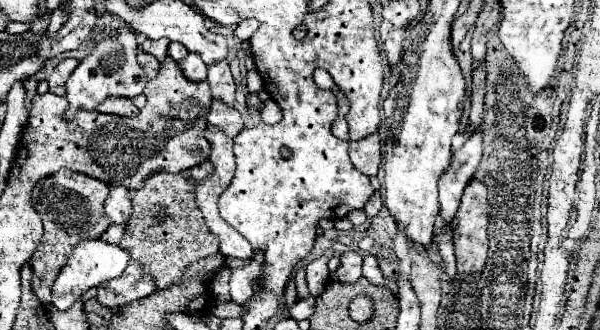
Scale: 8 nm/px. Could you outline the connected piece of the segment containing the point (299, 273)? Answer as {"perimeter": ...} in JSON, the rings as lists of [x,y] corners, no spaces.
{"perimeter":[[[298,268],[296,270],[296,292],[298,292],[298,298],[308,298],[310,292],[308,292],[308,284],[306,284],[306,278],[304,278],[304,268]]]}

